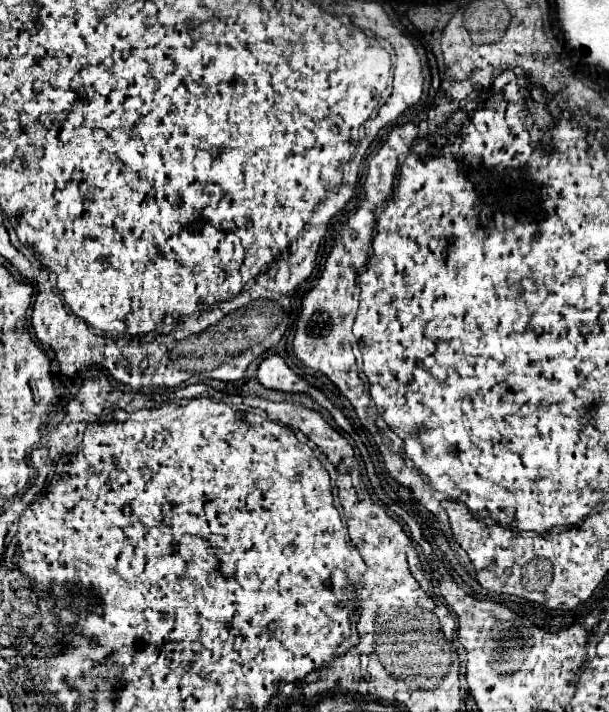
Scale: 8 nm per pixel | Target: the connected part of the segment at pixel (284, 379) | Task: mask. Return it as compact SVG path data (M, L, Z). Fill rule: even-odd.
M269 354L269 356L259 364L255 378L259 380L259 384L263 384L263 386L269 388L269 390L291 392L291 394L293 394L293 392L301 392L301 394L309 394L309 396L313 394L313 400L319 402L323 408L327 408L327 410L331 412L335 424L337 424L343 432L347 432L349 436L351 436L351 432L355 432L355 430L351 428L349 420L341 414L341 410L337 410L337 408L331 404L331 400L325 398L323 392L319 392L317 388L309 386L305 380L301 380L299 376L295 376L295 374L287 368L287 364L285 364L285 360L283 360L281 356Z

